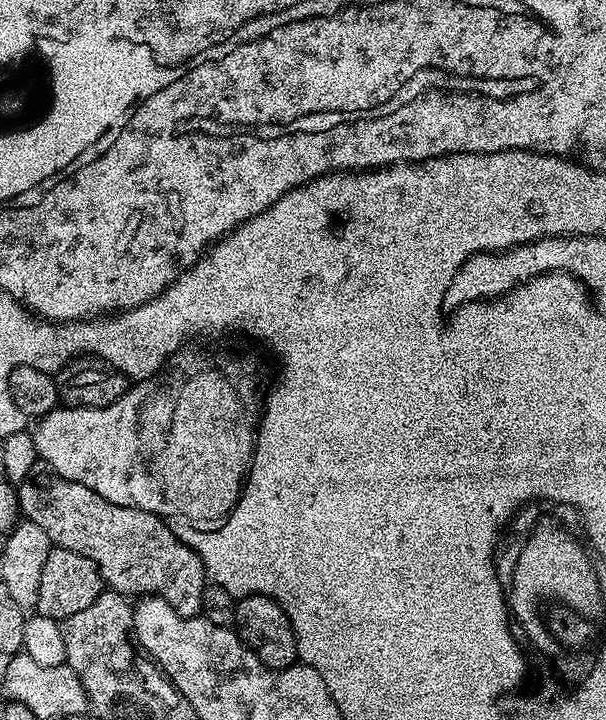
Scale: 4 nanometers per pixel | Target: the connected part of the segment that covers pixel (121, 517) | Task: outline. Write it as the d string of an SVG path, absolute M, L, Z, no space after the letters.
M36 462L36 465L25 474L24 481L18 484L18 499L21 513L30 522L42 526L42 530L46 530L55 547L74 550L90 558L90 562L98 566L100 577L111 591L129 598L160 596L166 602L170 602L170 606L178 614L201 615L202 594L206 583L202 558L198 558L191 543L183 544L176 537L177 533L169 528L155 511L118 506L109 500L101 500L100 495L94 490L90 490L84 484L62 478L62 474L58 474L43 462Z

